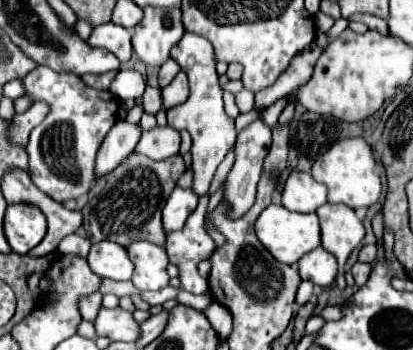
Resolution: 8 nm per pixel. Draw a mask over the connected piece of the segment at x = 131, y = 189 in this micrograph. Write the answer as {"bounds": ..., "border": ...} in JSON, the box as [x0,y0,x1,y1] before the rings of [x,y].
{"bounds":[82,154,186,248],"border":[[[130,154],[124,164],[120,164],[114,172],[100,178],[88,192],[88,202],[82,208],[84,214],[84,230],[92,244],[110,240],[124,248],[132,242],[148,240],[158,246],[164,246],[166,234],[162,228],[162,208],[166,204],[168,194],[176,186],[178,178],[184,174],[186,164],[180,154],[170,156],[166,160],[150,160],[146,156]]]}

